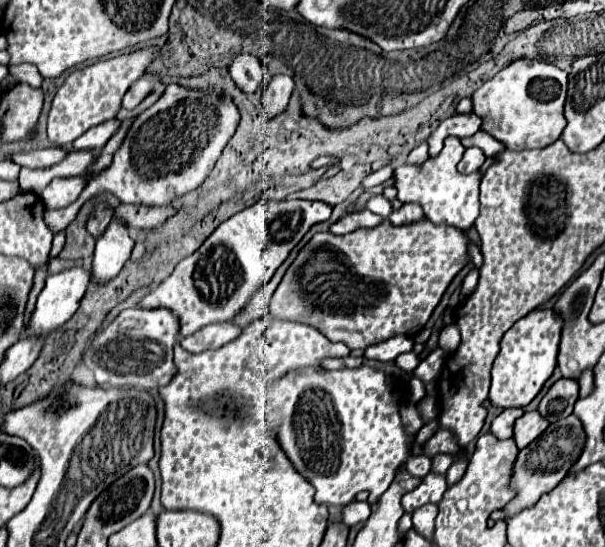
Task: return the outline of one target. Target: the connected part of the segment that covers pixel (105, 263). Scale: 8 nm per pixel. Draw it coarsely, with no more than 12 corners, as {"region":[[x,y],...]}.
{"region":[[114,217],[98,237],[92,275],[106,283],[130,259],[134,239]]}

